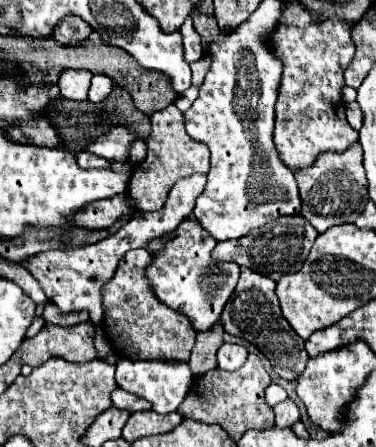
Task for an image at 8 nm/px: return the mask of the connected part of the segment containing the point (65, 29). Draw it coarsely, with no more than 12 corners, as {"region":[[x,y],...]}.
{"region":[[78,17],[58,23],[54,39],[66,47],[82,45],[92,27]]}

